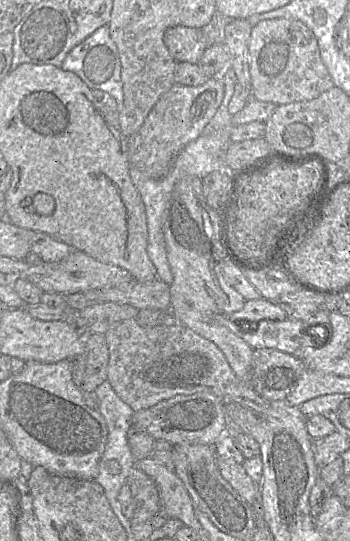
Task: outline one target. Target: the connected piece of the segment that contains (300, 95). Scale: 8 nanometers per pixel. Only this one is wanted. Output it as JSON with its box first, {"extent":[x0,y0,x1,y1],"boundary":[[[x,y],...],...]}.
{"extent":[249,18,333,105],"boundary":[[[273,18],[255,24],[249,41],[252,98],[282,105],[308,101],[333,88],[314,33],[297,19]]]}

